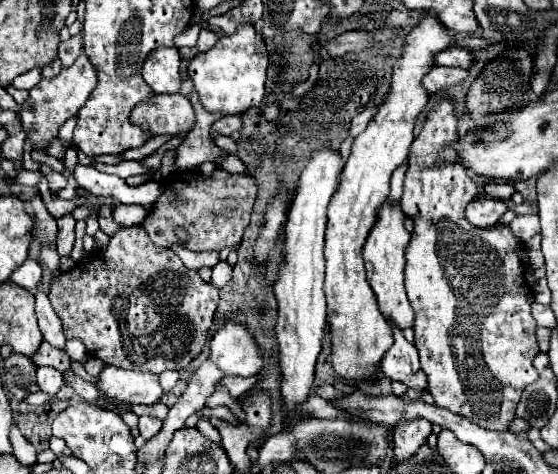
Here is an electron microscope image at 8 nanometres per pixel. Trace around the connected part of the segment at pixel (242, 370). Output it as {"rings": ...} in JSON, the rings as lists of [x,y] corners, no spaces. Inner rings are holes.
{"rings":[[[223,325],[211,341],[209,361],[213,361],[225,375],[253,377],[263,365],[261,351],[243,325]]]}

